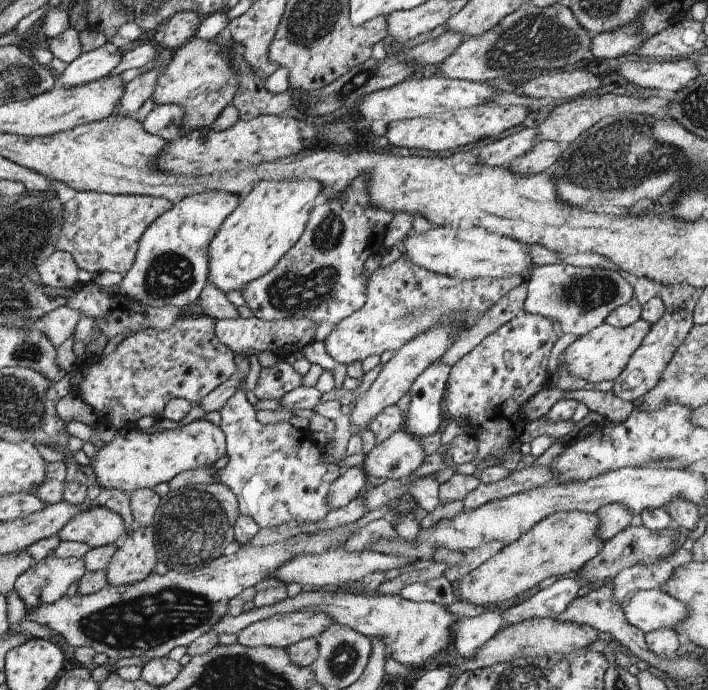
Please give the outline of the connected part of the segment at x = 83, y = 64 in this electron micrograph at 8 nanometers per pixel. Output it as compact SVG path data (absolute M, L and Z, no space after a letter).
M106 43L96 50L80 54L68 64L62 74L56 75L56 83L64 88L74 88L105 78L118 66L124 51L113 43Z

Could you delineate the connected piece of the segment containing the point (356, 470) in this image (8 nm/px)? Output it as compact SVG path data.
M362 465L346 470L337 480L332 482L328 488L328 506L333 509L346 507L365 488L369 478L364 472Z

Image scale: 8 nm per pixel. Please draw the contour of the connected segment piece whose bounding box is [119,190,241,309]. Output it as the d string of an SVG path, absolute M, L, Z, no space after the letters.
M210 190L210 192L188 196L177 204L173 204L170 210L156 218L156 221L152 222L147 230L144 230L144 234L138 242L134 263L119 284L120 294L138 302L141 306L152 306L152 308L174 306L180 309L199 303L201 291L208 281L208 246L224 220L239 206L240 199L241 197L236 194Z

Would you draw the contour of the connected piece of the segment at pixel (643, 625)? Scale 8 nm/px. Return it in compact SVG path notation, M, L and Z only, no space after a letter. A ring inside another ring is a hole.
M647 589L636 591L626 602L624 614L630 624L648 634L660 628L676 630L676 626L683 626L686 618L692 616L692 610L661 589Z

